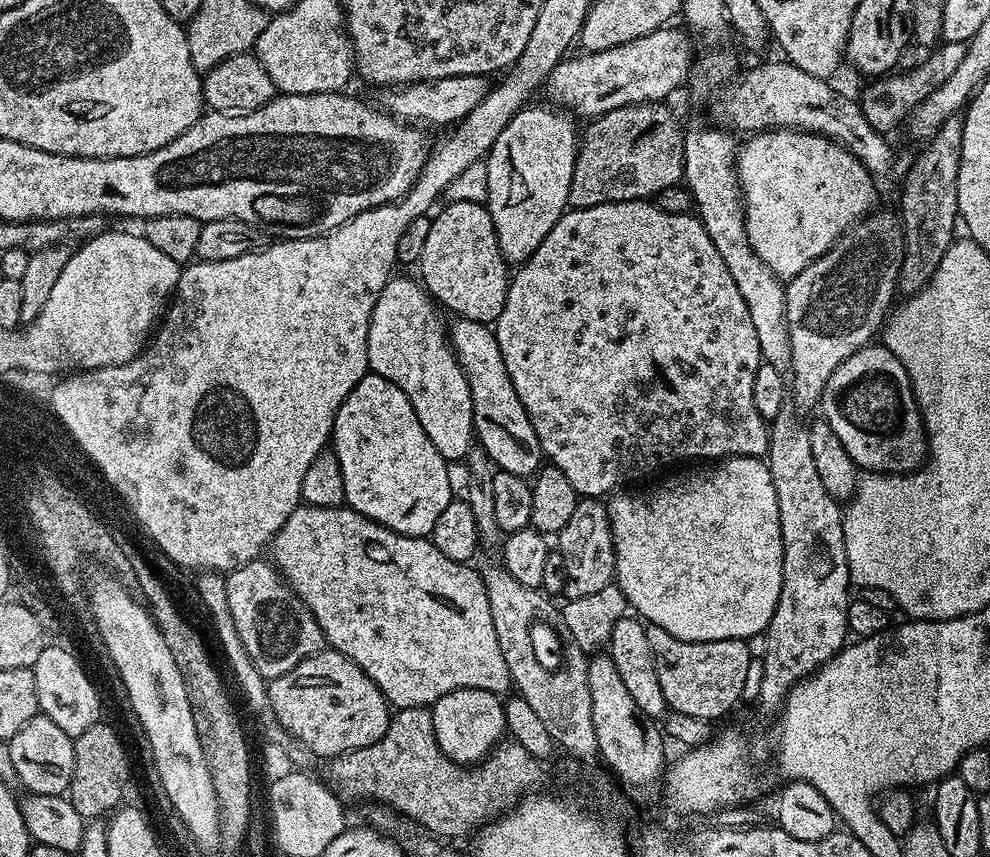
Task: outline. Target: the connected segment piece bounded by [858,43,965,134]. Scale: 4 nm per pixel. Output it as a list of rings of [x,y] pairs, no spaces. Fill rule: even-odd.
[[[941,43],[931,49],[925,55],[928,57],[921,64],[914,65],[909,72],[897,71],[895,74],[885,74],[873,79],[869,83],[872,85],[865,90],[864,97],[859,97],[858,100],[862,114],[866,114],[866,122],[885,134],[891,133],[891,128],[896,128],[899,124],[901,127],[908,113],[914,111],[927,96],[934,94],[934,90],[938,90],[938,86],[942,86],[942,82],[946,82],[946,78],[950,78],[954,70],[958,70],[964,57],[964,49],[965,45],[962,44]]]

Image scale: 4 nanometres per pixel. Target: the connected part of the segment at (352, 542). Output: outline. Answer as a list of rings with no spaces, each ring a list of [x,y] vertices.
[[[301,503],[300,507],[294,510],[294,514],[286,518],[282,530],[278,530],[278,534],[272,539],[271,552],[271,563],[276,565],[280,575],[288,581],[288,585],[298,594],[298,598],[302,598],[302,602],[312,611],[318,626],[324,632],[325,641],[335,651],[353,660],[376,683],[378,690],[388,699],[393,709],[428,708],[436,704],[438,698],[442,698],[442,694],[450,694],[454,690],[463,688],[490,690],[497,694],[507,693],[512,688],[510,670],[506,670],[506,658],[502,658],[502,650],[498,650],[498,634],[494,634],[494,617],[490,615],[490,598],[484,585],[483,575],[477,569],[475,572],[471,563],[459,564],[446,558],[446,554],[442,554],[442,550],[438,550],[438,546],[434,546],[431,539],[423,536],[403,536],[347,506],[323,508]]]

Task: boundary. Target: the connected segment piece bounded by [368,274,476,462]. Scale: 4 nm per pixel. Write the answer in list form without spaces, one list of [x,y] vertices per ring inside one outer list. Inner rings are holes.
[[[393,275],[378,294],[378,302],[374,302],[368,331],[368,366],[371,375],[394,382],[410,398],[410,406],[414,406],[426,438],[434,442],[434,450],[446,461],[463,461],[474,446],[474,410],[466,374],[456,361],[446,320],[444,324],[439,311],[419,279]]]

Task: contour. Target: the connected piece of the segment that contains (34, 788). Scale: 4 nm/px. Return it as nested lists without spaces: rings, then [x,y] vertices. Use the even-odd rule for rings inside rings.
[[[37,714],[33,720],[26,722],[14,738],[7,741],[10,750],[10,762],[14,762],[16,779],[28,787],[29,793],[62,796],[67,793],[74,774],[74,740],[61,730],[50,717]]]

